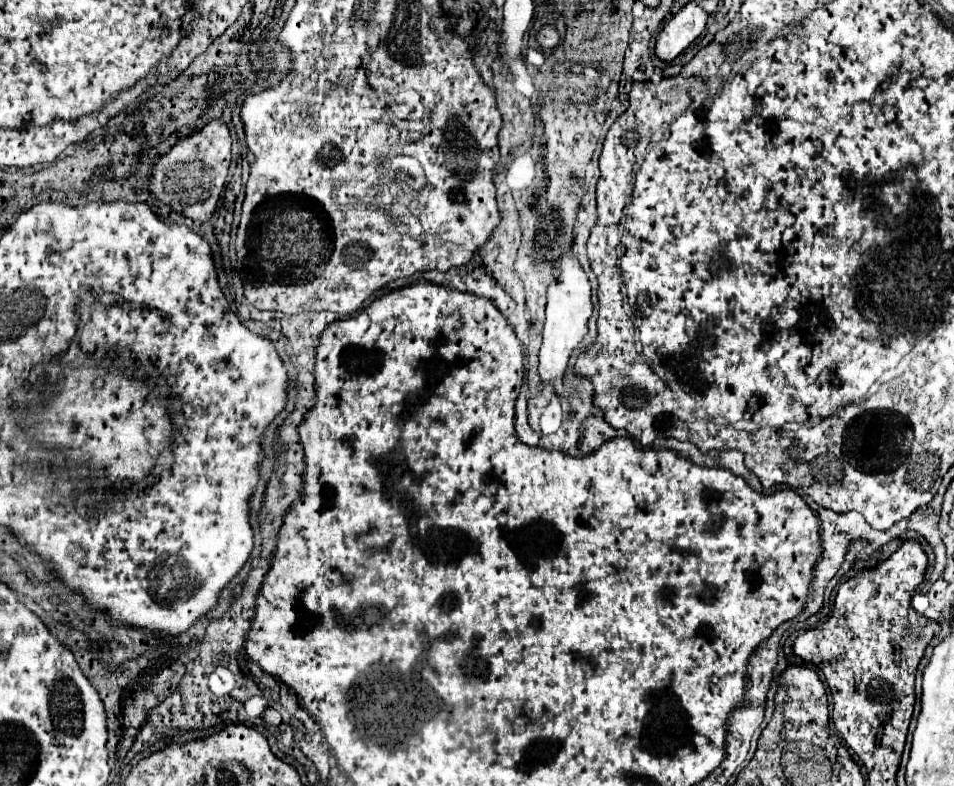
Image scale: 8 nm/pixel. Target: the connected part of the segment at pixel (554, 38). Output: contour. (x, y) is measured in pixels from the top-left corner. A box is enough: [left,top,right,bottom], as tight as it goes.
[536,27,560,49]

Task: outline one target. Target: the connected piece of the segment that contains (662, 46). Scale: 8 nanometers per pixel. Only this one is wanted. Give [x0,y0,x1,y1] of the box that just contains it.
[654,1,708,61]

